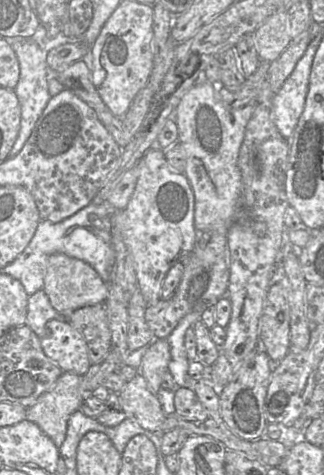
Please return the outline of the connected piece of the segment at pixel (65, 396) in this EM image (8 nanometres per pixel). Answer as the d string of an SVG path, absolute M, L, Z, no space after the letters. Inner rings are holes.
M63 372L54 385L29 408L26 420L36 425L55 443L62 445L67 431L67 422L72 413L80 409L83 399L91 392L84 392L81 388L82 376L75 373Z

